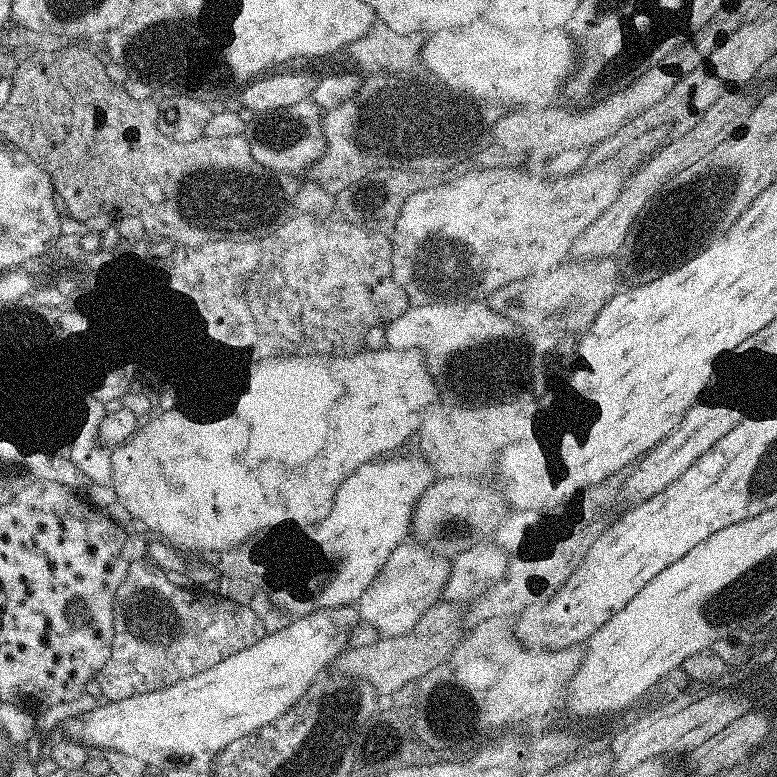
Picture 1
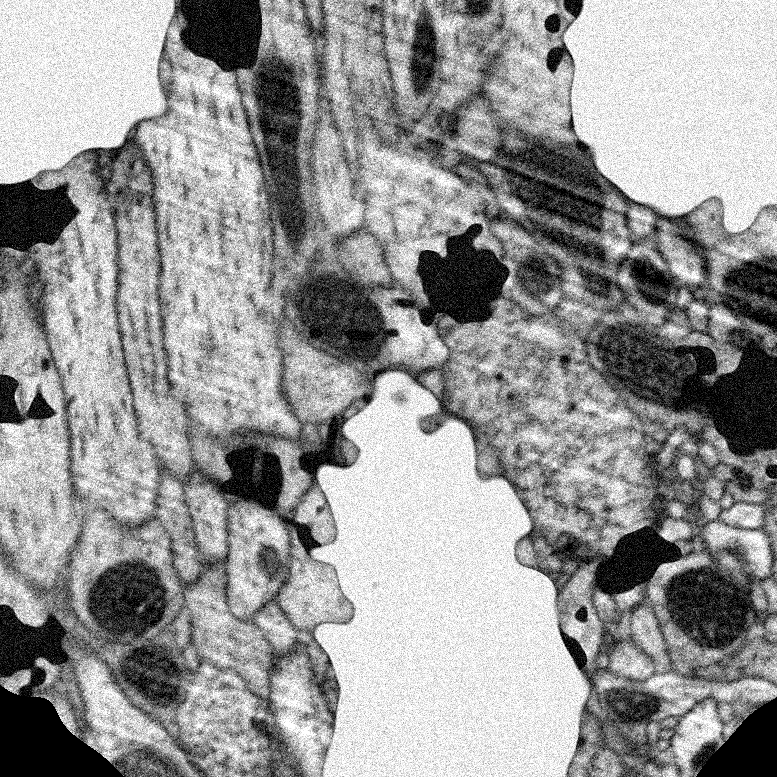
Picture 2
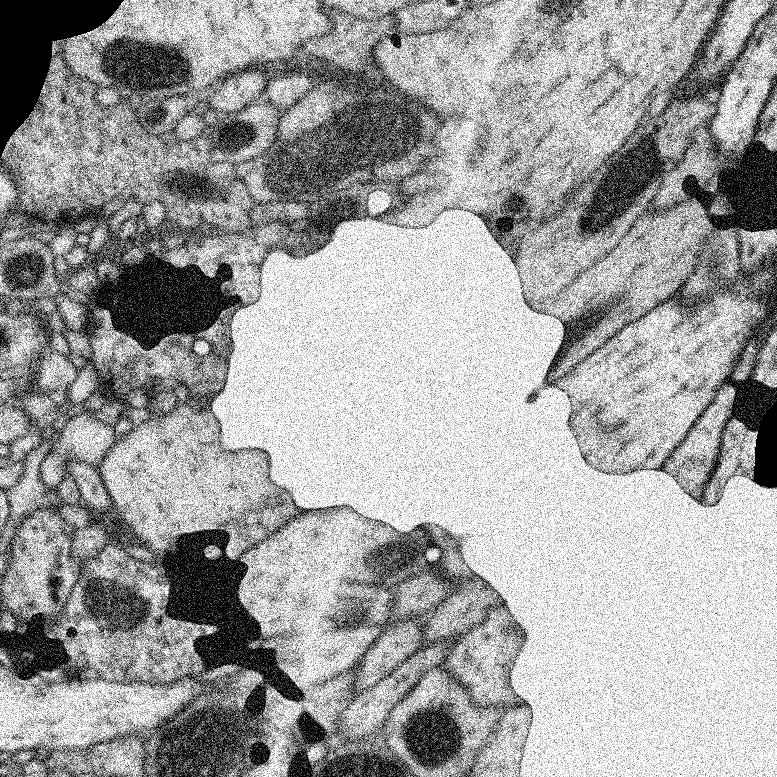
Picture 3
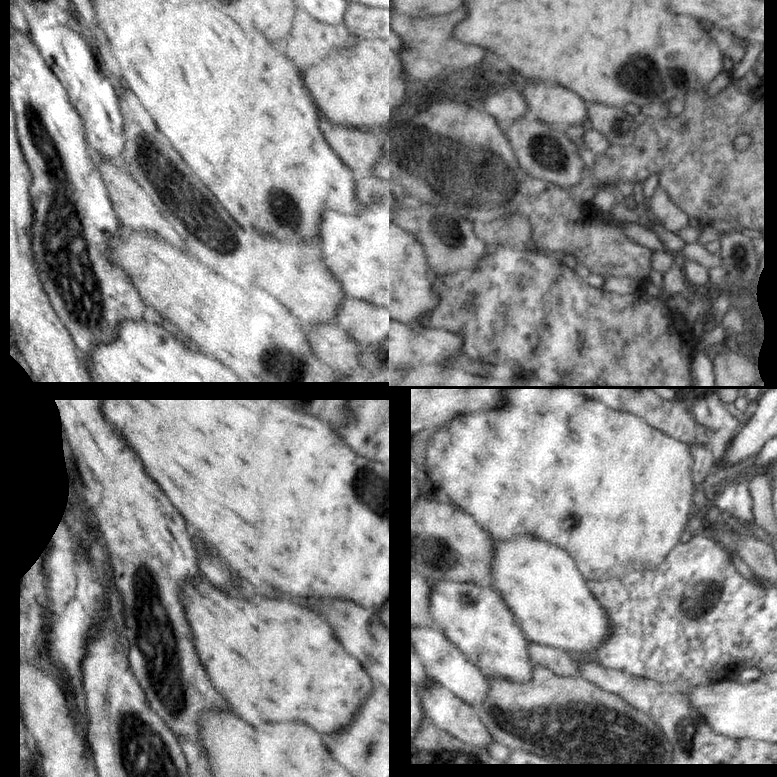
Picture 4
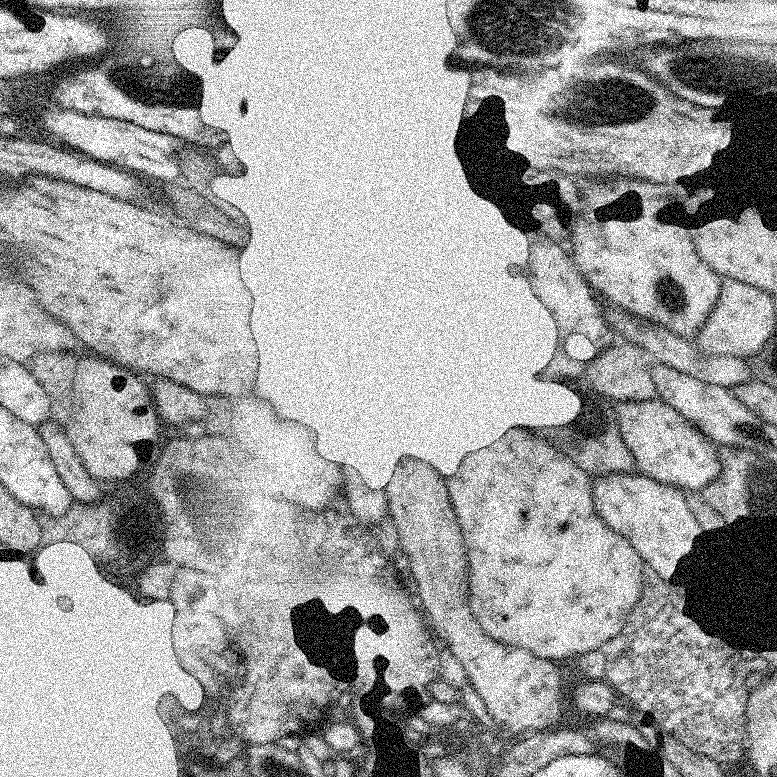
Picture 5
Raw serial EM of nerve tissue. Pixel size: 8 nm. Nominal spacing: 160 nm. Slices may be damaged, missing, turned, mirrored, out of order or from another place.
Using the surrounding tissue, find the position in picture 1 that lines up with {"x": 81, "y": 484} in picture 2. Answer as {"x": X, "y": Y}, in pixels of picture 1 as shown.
{"x": 555, "y": 664}

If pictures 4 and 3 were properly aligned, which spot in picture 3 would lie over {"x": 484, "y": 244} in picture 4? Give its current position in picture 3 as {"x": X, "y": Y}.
{"x": 281, "y": 238}

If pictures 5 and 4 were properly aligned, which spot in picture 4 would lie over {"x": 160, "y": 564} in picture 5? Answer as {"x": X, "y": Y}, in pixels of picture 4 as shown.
{"x": 512, "y": 120}

